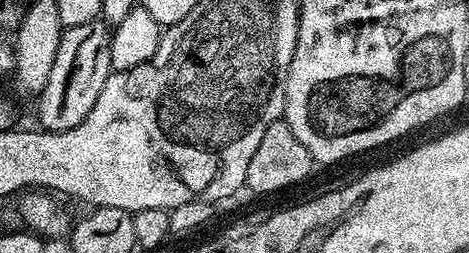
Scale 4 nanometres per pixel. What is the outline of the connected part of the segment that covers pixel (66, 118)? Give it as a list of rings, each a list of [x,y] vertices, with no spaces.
[[[101,18],[84,22],[84,26],[72,26],[63,31],[47,85],[36,96],[38,120],[42,123],[39,125],[45,131],[72,130],[72,126],[80,126],[80,122],[88,118],[88,110],[96,106],[96,98],[100,98],[100,90],[104,90],[104,82],[110,77],[112,71],[111,31],[111,25]]]

